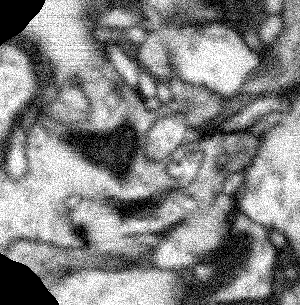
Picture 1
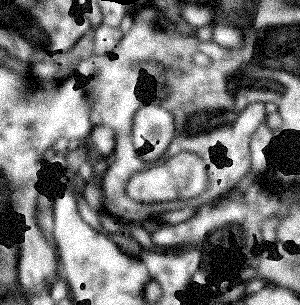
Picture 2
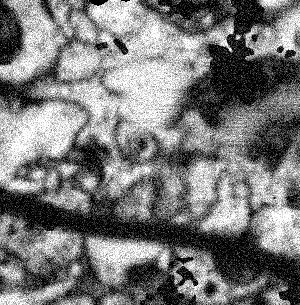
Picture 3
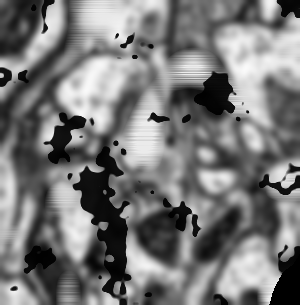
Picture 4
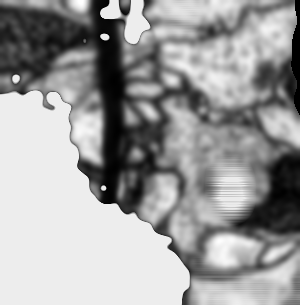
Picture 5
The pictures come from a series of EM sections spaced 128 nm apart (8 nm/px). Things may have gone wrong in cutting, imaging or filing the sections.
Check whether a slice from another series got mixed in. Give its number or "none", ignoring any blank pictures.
none

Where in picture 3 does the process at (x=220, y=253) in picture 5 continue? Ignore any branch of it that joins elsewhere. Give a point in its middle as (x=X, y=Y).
(x=5, y=266)

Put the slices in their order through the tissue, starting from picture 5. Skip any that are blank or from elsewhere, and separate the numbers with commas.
5, 3, 2, 1, 4

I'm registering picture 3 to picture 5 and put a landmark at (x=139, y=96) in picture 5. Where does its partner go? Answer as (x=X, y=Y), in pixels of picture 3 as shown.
(x=73, y=166)

